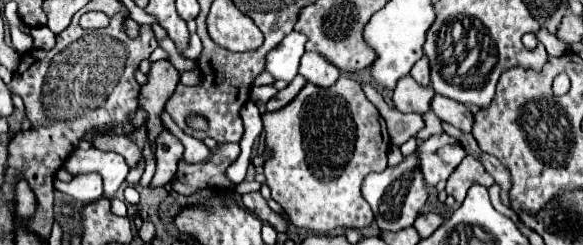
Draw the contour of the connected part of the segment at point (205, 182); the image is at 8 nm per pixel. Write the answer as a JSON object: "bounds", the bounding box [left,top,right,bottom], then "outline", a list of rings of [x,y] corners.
{"bounds":[171,143,239,195],"outline":[[[223,143],[211,149],[211,155],[201,163],[187,163],[179,159],[175,179],[171,181],[173,191],[179,195],[193,195],[201,189],[225,189],[233,191],[235,185],[227,179],[227,167],[239,157],[239,143]]]}

